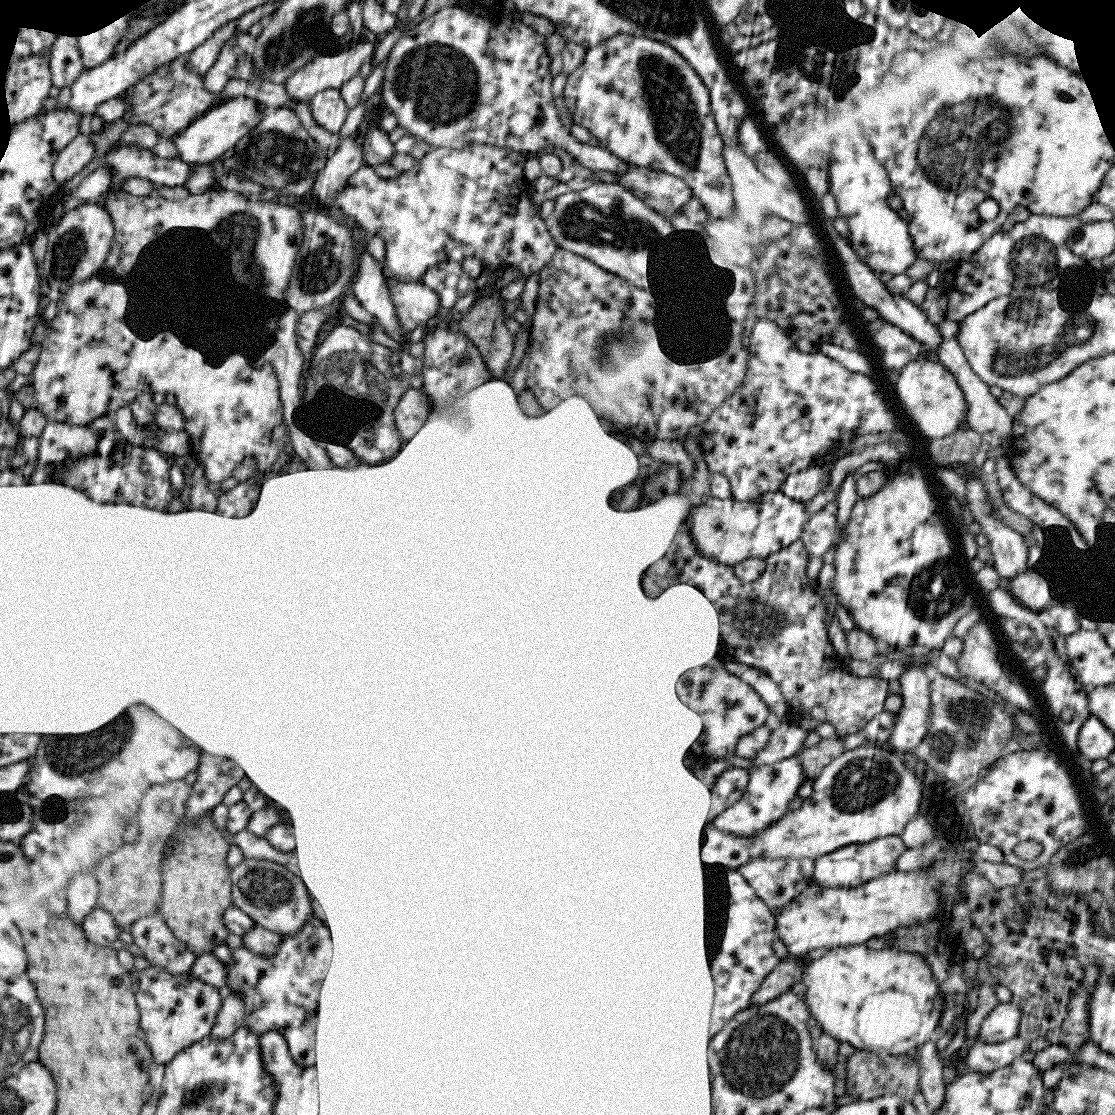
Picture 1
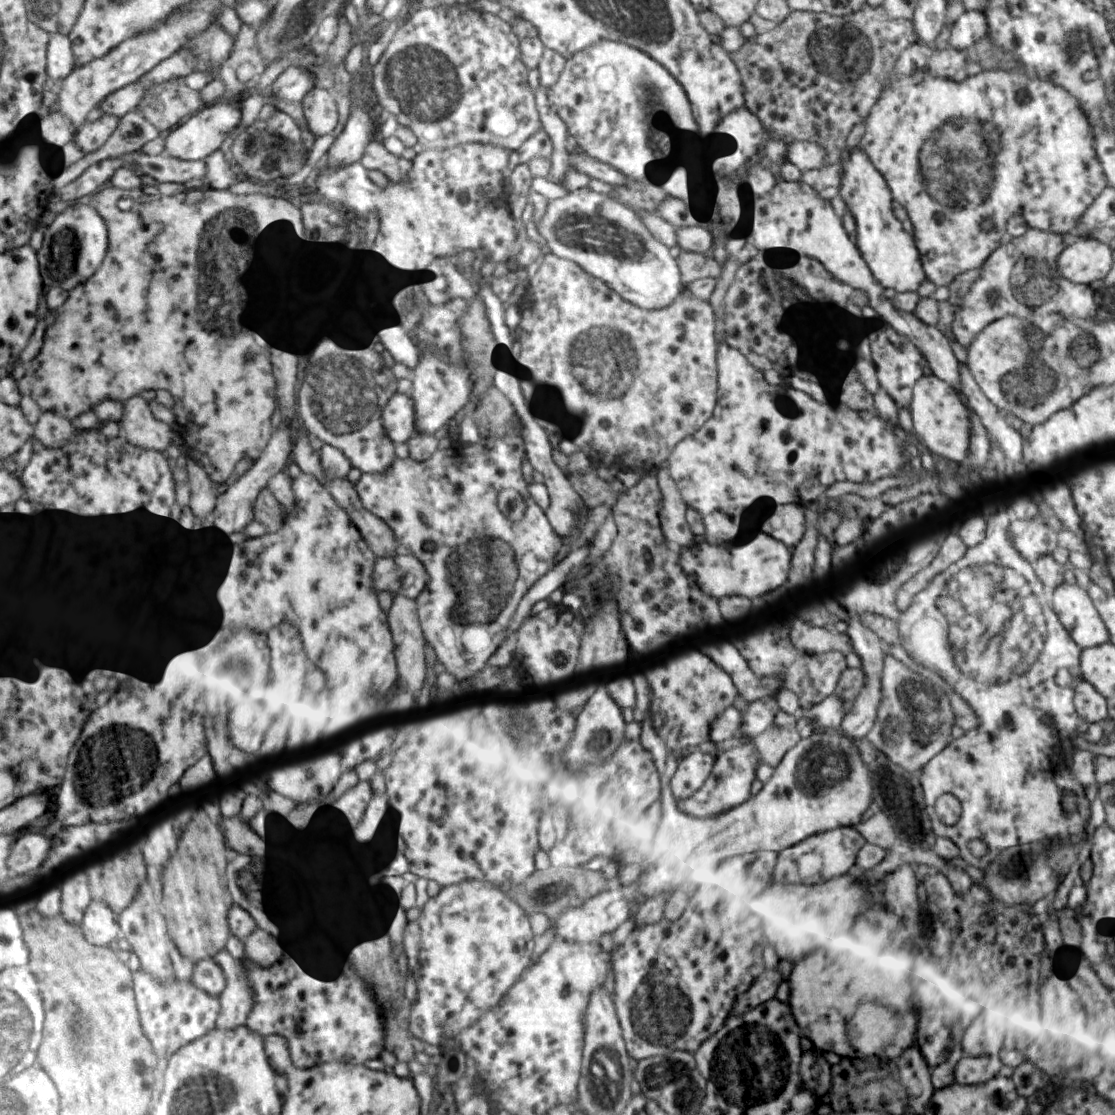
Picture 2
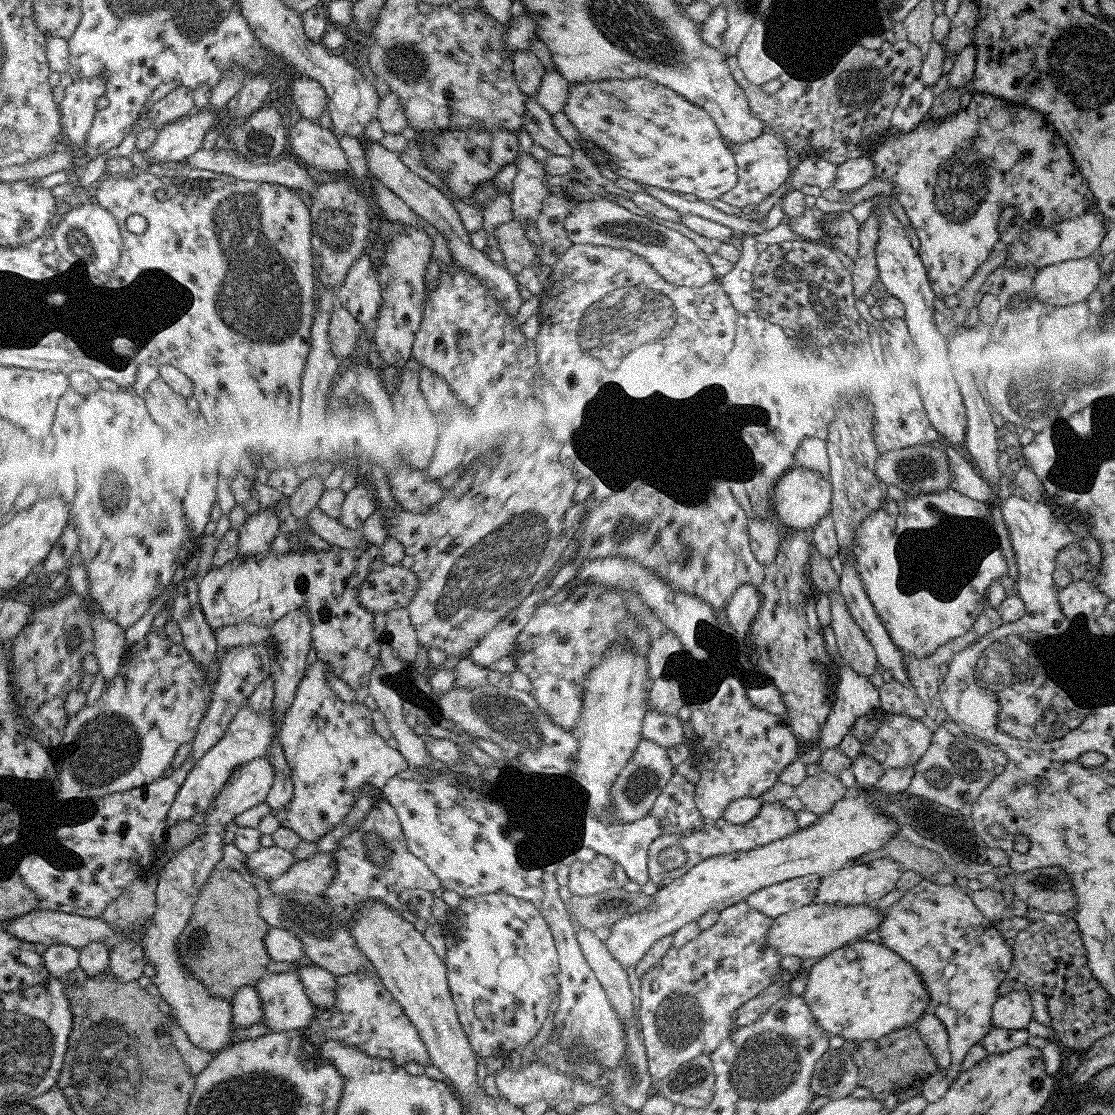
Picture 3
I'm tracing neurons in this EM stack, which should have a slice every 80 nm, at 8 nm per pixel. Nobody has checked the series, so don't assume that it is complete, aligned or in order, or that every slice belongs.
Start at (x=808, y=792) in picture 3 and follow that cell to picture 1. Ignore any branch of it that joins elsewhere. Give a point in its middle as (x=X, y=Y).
(x=813, y=759)

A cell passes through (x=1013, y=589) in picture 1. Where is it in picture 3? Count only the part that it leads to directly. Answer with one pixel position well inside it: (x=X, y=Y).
(x=1080, y=601)

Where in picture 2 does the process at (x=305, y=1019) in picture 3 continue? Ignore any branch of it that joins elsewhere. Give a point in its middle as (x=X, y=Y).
(x=236, y=1002)

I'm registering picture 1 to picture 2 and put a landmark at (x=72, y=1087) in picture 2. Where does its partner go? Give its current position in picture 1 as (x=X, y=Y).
(x=73, y=1085)

